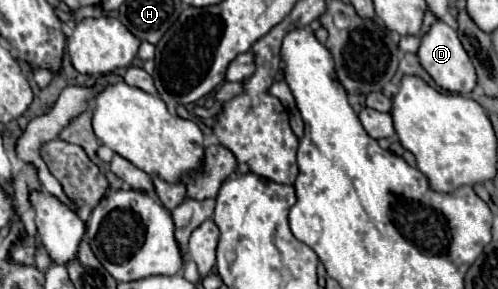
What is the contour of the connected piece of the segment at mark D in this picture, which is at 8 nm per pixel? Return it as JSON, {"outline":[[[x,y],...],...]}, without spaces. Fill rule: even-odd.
{"outline":[[[435,20],[429,28],[429,32],[421,38],[421,46],[419,46],[419,62],[421,66],[431,74],[431,78],[449,92],[457,92],[457,94],[469,94],[475,88],[475,68],[471,64],[471,58],[467,54],[467,50],[463,48],[457,30],[453,26],[449,26],[443,20]]]}

